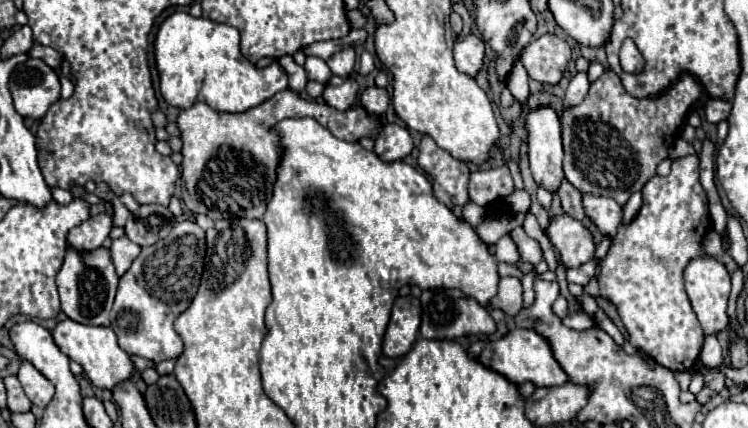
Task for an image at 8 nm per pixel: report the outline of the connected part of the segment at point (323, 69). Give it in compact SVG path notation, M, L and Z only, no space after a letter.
M308 57L306 63L304 63L304 69L306 69L308 79L314 79L314 81L318 81L318 83L322 83L322 85L326 85L328 79L332 77L330 67L328 67L328 65L324 63L324 59L320 59L320 57Z

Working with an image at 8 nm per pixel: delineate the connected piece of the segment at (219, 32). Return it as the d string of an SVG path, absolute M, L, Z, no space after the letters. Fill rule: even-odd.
M176 11L160 25L154 47L162 97L178 109L188 109L202 101L216 111L242 113L288 89L288 77L282 67L272 63L258 69L250 63L240 51L240 33L226 23L196 19L190 13Z

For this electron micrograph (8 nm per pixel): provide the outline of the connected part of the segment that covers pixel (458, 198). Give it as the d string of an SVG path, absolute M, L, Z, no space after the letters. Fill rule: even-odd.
M430 137L422 139L418 151L418 165L432 179L438 199L442 199L450 209L468 203L468 165L440 149Z

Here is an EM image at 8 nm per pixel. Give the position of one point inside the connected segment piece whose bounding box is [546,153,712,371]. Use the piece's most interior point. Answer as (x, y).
(642, 274)

